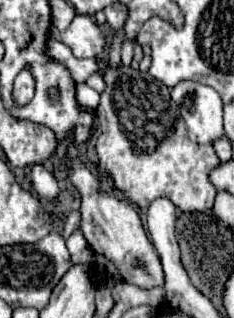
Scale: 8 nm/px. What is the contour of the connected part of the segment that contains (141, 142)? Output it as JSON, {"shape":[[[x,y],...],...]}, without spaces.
{"shape":[[[124,66],[120,70],[106,70],[104,80],[106,90],[96,108],[102,128],[96,142],[96,170],[102,176],[110,176],[114,188],[142,210],[160,196],[170,198],[184,212],[212,208],[216,188],[210,184],[208,172],[218,164],[218,156],[210,144],[190,142],[186,122],[170,100],[170,90],[148,72],[142,74]]]}

